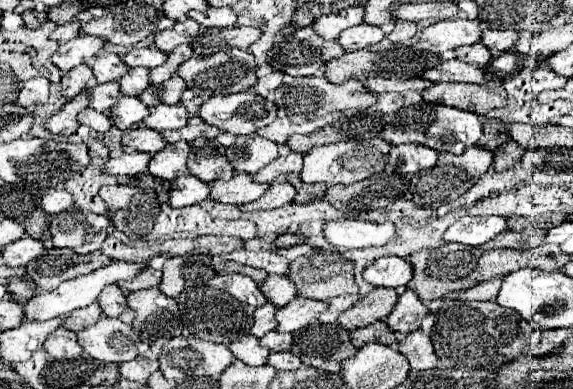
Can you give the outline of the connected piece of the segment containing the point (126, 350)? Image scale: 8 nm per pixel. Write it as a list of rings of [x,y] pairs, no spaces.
[[[100,318],[94,326],[78,332],[80,346],[100,362],[122,364],[138,356],[138,334],[118,318]]]

